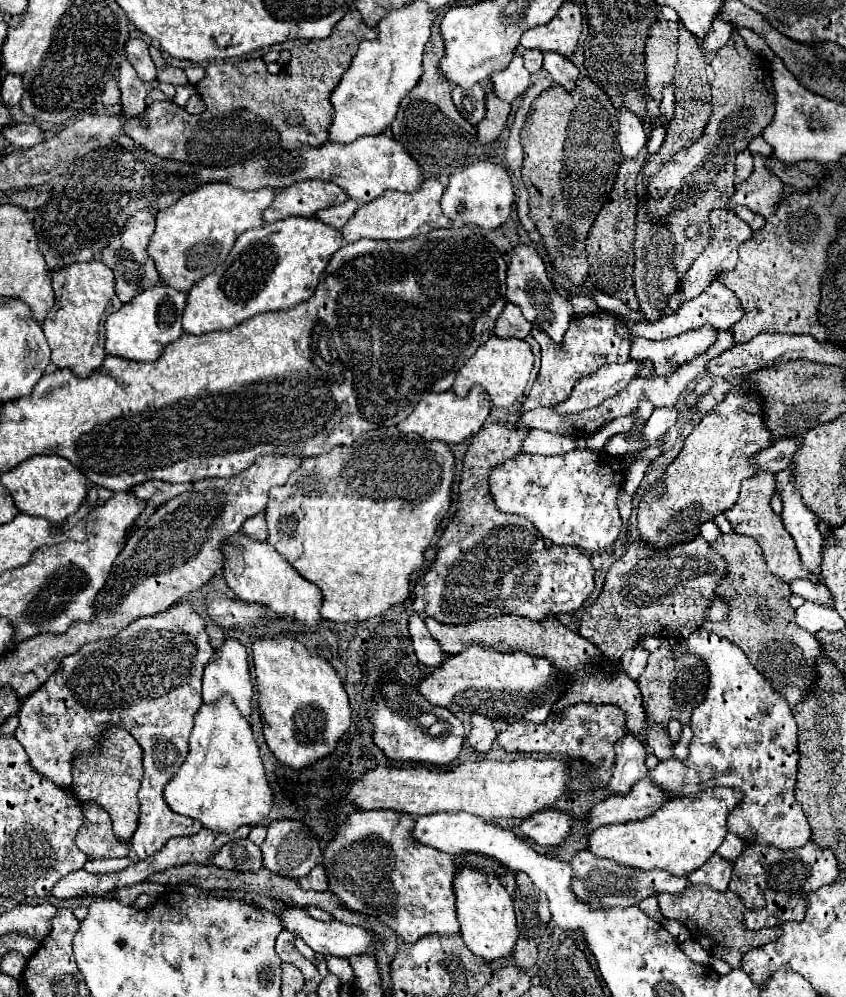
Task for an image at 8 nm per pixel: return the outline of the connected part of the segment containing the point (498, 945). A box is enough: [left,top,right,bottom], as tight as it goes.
[454,866,518,962]

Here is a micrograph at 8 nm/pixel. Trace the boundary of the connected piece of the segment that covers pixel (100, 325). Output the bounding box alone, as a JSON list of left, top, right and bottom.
[44,260,122,378]

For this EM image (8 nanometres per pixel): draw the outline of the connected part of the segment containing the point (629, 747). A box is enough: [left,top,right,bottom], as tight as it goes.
[608,734,648,794]

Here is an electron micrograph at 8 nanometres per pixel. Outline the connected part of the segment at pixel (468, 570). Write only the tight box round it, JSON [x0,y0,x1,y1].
[412,422,594,624]

